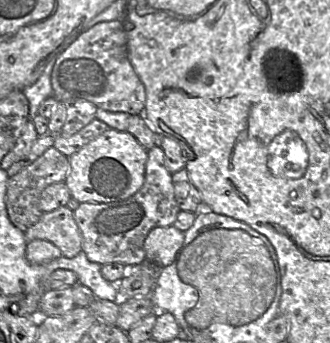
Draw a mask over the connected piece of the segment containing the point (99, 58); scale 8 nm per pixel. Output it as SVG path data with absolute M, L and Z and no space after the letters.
M119 19L99 22L82 32L58 56L50 79L52 96L59 102L84 99L108 112L143 115L145 88L129 60L127 35Z

